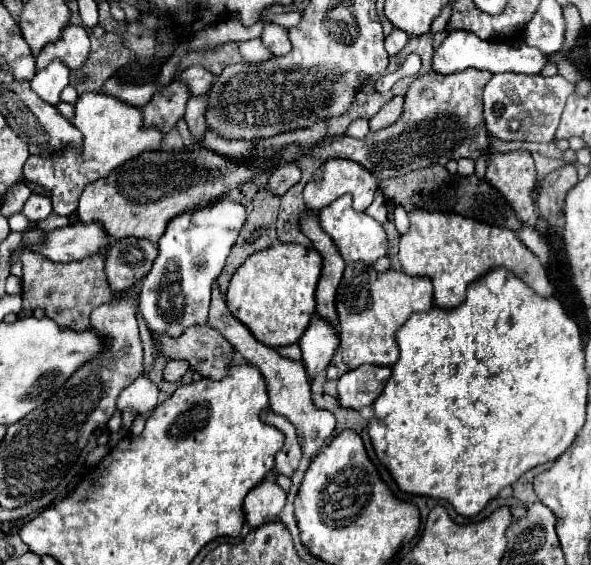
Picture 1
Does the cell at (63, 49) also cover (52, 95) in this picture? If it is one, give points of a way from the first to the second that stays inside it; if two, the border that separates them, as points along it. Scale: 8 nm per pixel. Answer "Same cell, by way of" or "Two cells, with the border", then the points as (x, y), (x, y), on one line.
Two cells, with the border (37, 70), (44, 70), (54, 59), (58, 59), (70, 71)

